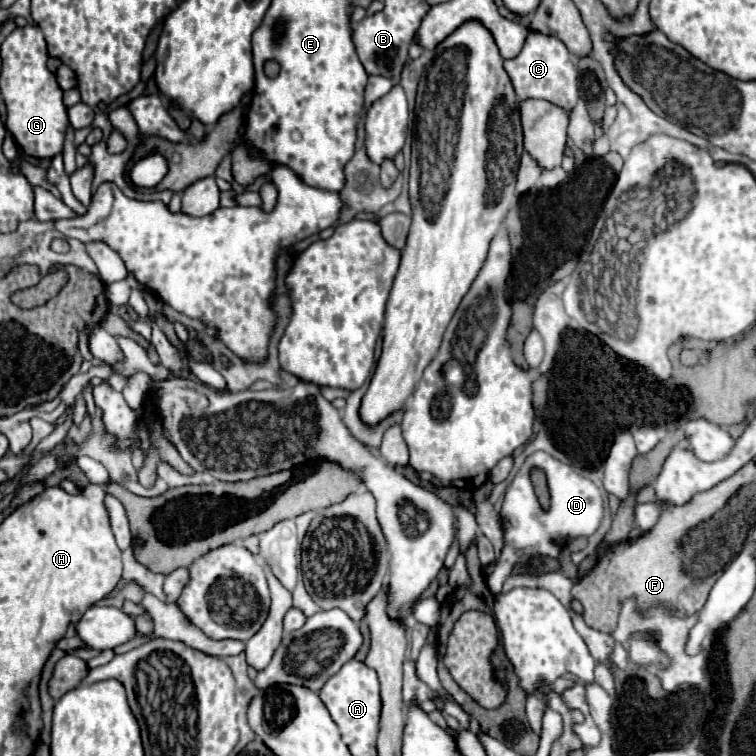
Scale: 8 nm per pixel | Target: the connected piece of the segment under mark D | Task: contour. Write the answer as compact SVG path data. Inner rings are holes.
M548 452L530 454L526 462L522 464L520 472L510 482L506 496L504 496L500 516L502 516L506 548L502 550L502 558L498 560L494 572L486 580L488 588L494 594L500 594L502 584L512 572L516 562L536 562L536 556L556 558L566 538L594 534L602 520L602 512L604 512L602 494L600 494L600 488L592 480L580 476L572 466L552 458ZM534 468L542 468L542 472L546 474L546 482L550 490L550 510L548 512L540 508L536 494L534 494L534 484L530 478Z

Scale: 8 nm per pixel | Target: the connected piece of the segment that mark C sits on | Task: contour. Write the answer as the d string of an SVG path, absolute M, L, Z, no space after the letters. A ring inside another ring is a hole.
M530 30L522 52L518 56L514 56L514 60L506 60L504 68L510 74L516 96L520 100L542 98L542 100L548 100L556 106L566 108L566 110L572 110L576 106L576 100L578 100L578 72L576 72L576 66L570 60L568 48L558 38Z

